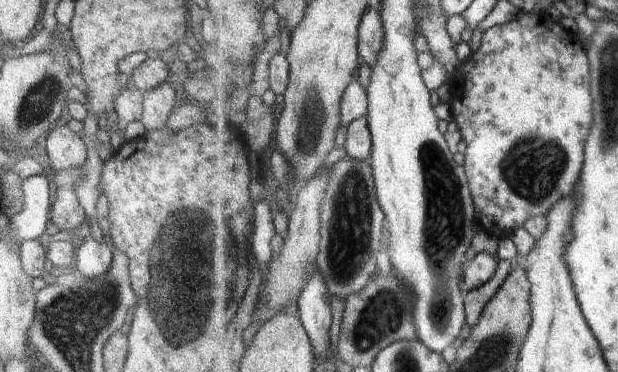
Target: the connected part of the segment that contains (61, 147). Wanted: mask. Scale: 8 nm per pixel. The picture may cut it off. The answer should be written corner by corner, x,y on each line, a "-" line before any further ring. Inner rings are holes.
56,124
42,141
41,147
45,149
50,165
56,171
67,171
86,163
85,143
67,125

